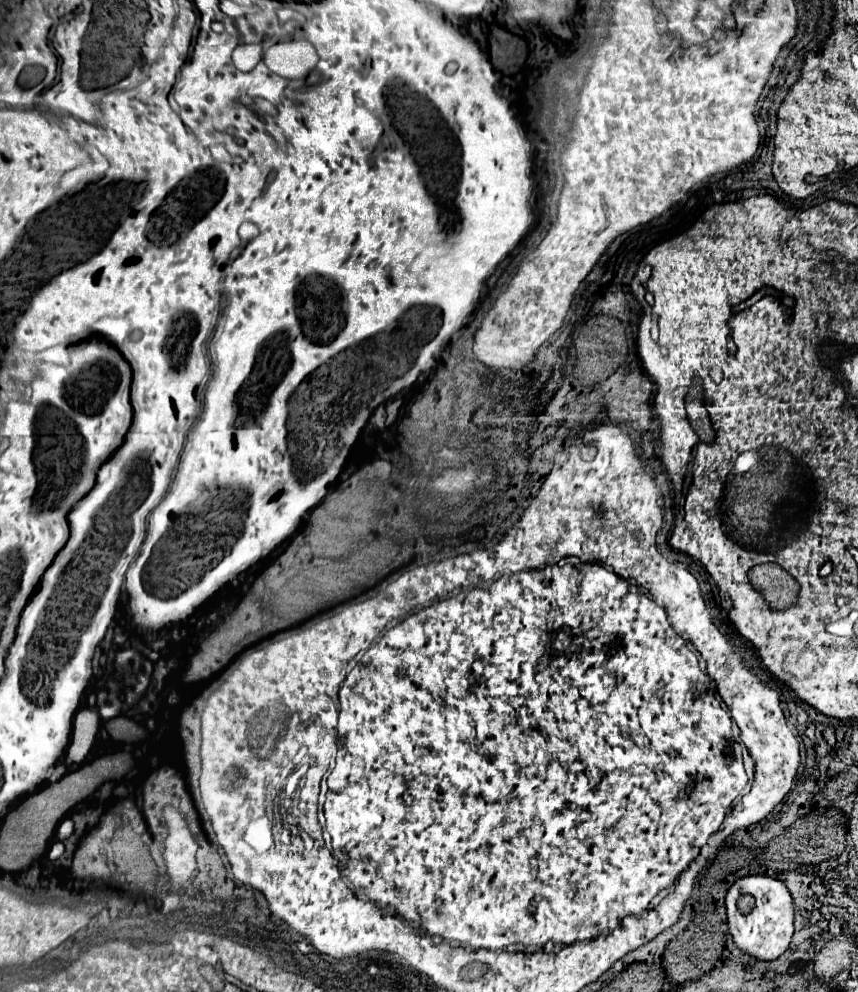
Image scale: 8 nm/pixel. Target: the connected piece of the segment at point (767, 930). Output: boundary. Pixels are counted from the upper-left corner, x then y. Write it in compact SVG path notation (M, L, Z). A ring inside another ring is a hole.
M744 876L738 878L726 894L728 926L734 944L758 960L776 960L782 956L794 932L794 902L786 886L770 876Z

